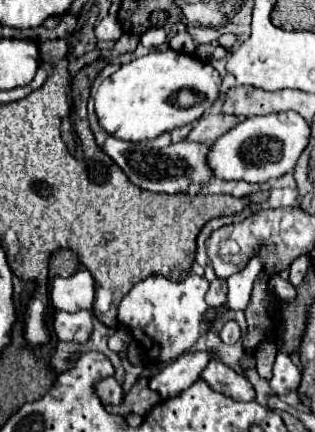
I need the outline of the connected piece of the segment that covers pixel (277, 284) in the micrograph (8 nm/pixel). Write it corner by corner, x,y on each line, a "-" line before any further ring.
272,275
272,277
270,277
270,287
272,287
274,295
276,295
280,301
292,301
294,295
296,295
294,287
292,287
288,281
284,281
280,275

